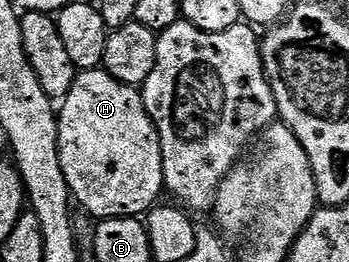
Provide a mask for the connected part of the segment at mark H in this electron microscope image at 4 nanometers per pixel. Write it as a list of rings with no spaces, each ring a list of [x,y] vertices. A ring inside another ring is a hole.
[[[84,70],[77,75],[70,94],[64,97],[58,108],[58,151],[60,152],[60,161],[62,162],[62,174],[66,174],[66,182],[68,183],[68,188],[72,191],[73,201],[79,207],[81,204],[90,215],[96,216],[95,219],[97,221],[122,218],[123,216],[143,217],[161,199],[161,197],[159,198],[160,192],[162,196],[162,193],[165,191],[160,135],[150,118],[150,114],[146,110],[143,95],[133,85],[118,82],[106,71]]]

